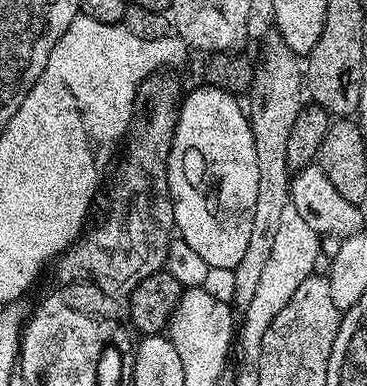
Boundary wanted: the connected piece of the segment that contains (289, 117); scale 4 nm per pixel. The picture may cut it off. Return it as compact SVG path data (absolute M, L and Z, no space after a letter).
M273 36L266 44L263 52L263 60L259 63L255 73L255 80L252 82L252 89L249 96L251 98L251 110L249 106L249 121L251 131L254 133L254 147L257 155L257 201L256 211L253 214L252 233L249 236L248 247L241 258L240 264L237 264L231 272L233 277L233 286L235 288L235 302L233 306L236 311L246 312L249 304L254 300L259 281L261 281L262 271L266 267L266 261L269 260L270 253L273 250L274 237L277 236L278 225L281 224L282 213L290 205L291 195L291 171L287 164L287 143L291 133L291 127L297 119L298 113L303 107L303 74L298 59L291 53L284 43L278 37Z

